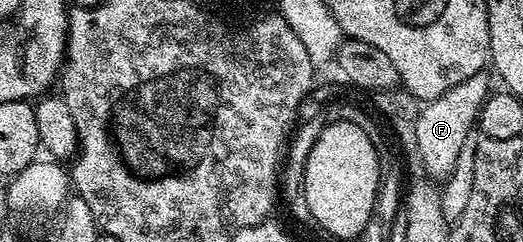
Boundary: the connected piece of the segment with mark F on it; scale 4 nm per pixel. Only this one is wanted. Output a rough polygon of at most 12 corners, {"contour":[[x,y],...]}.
{"contour":[[485,71],[427,101],[416,155],[447,178],[492,85]]}

